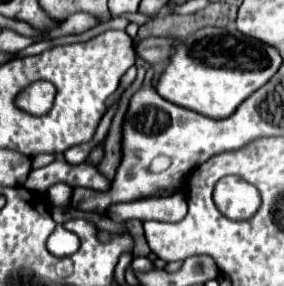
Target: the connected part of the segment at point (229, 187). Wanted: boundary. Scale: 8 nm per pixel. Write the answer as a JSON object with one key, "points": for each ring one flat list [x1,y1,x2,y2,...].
{"points":[[224,177,216,183,214,203,230,219,250,219,260,207,260,193,238,177]]}

